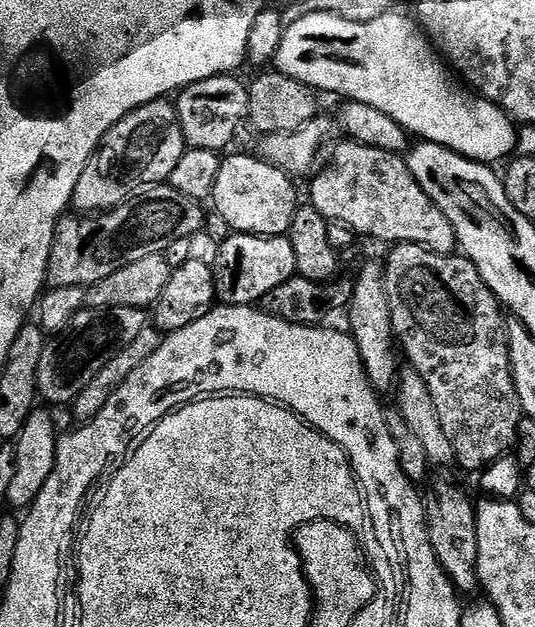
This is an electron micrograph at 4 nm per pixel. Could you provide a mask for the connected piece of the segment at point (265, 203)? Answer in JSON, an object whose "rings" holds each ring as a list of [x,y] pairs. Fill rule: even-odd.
{"rings":[[[245,153],[239,154],[238,157],[228,158],[226,156],[219,167],[219,179],[215,179],[215,191],[211,198],[211,205],[214,205],[214,207],[217,208],[218,215],[230,225],[230,230],[232,230],[233,233],[250,233],[256,237],[283,237],[288,234],[291,223],[295,219],[295,215],[299,208],[299,200],[297,201],[297,189],[293,185],[296,185],[294,178],[290,177],[289,174],[282,172],[281,169],[275,168],[274,165],[269,165],[266,161],[262,161],[260,156],[253,155],[253,157],[248,157]]]}

